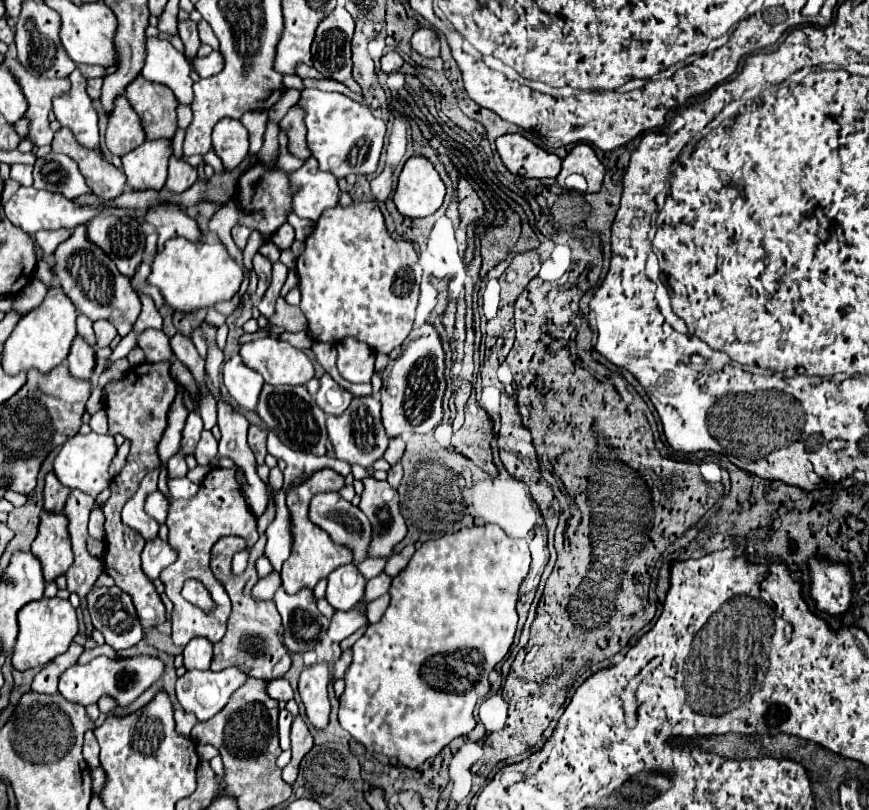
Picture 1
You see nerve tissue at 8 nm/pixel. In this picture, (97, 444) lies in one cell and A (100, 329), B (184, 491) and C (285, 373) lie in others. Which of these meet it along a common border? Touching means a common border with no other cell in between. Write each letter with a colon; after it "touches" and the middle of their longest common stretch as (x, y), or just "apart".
A: apart
B: apart
C: apart

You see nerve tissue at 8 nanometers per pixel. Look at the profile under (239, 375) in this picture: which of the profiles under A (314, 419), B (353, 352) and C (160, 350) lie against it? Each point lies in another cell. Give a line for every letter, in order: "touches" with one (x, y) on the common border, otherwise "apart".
A: touches (258, 397)
B: apart
C: apart

